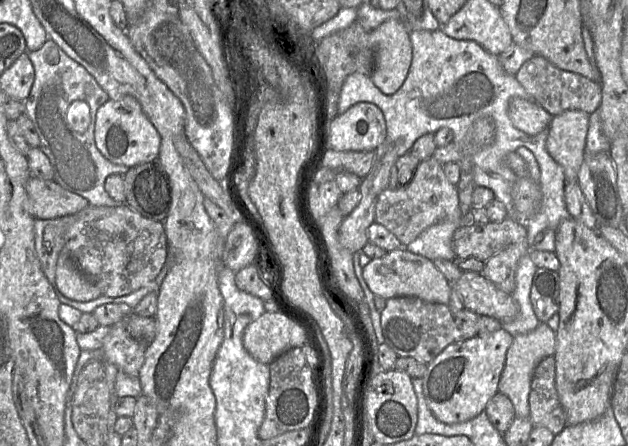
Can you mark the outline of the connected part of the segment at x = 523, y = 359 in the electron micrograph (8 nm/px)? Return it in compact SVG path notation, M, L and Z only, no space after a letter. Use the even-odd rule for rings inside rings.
M540 322L535 330L513 337L507 354L504 369L500 376L498 391L508 396L512 401L515 414L521 418L530 417L529 394L531 381L537 365L548 356L554 356L556 335L547 323Z

